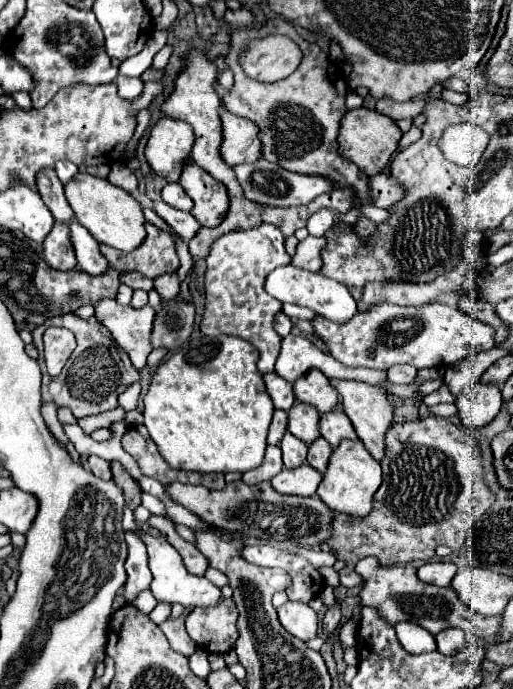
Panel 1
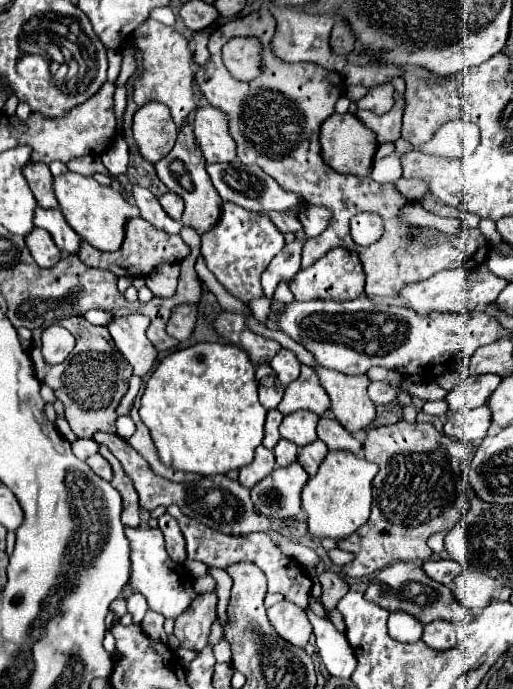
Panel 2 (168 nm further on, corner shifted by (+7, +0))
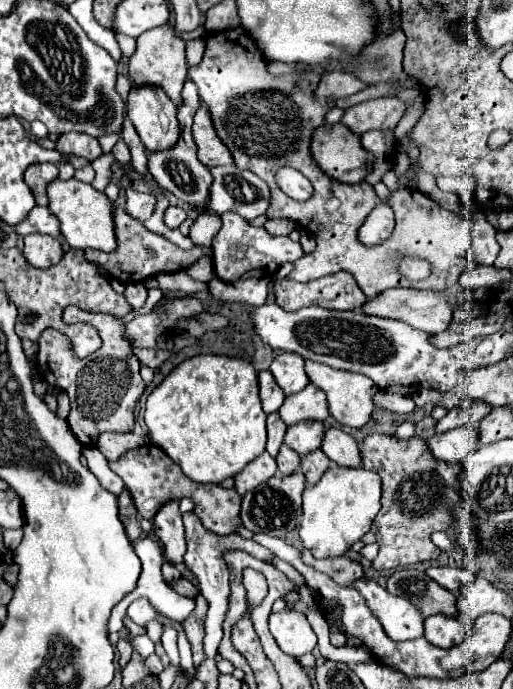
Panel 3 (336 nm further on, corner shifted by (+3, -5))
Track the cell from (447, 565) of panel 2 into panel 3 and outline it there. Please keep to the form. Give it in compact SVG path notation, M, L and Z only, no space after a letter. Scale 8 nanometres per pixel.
M430 567L426 570L426 574L436 580L440 586L444 586L450 592L456 592L460 586L469 584L471 582L471 575L473 573L466 568L456 567Z

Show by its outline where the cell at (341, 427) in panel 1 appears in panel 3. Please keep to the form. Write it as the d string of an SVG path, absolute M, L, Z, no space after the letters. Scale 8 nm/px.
M328 428L326 430L324 442L322 442L322 452L332 462L336 462L340 466L348 466L348 468L362 466L360 450L358 450L356 440L340 428Z

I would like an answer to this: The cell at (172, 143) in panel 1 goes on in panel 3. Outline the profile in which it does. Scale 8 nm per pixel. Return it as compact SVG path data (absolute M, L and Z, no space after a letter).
M132 88L128 94L128 118L150 154L170 150L178 142L176 106L160 88Z

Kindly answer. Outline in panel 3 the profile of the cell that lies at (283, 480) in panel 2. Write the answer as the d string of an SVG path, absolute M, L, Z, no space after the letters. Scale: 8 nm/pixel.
M294 472L288 476L276 474L270 480L266 480L264 484L260 484L254 490L250 490L248 494L244 494L242 514L240 514L244 528L248 528L252 532L262 532L268 536L284 538L288 532L292 532L300 524L304 486L306 486L306 478L302 476L302 472Z

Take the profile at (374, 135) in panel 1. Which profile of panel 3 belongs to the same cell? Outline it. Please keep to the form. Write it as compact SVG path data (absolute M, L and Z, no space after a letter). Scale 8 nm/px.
M342 122L324 124L324 126L316 128L312 134L310 148L312 148L314 160L318 162L322 172L328 174L332 180L338 180L342 184L358 184L370 172L370 164L372 164L370 152L366 152L366 148L362 148L360 136L354 136L354 132L350 132L350 128L346 128Z

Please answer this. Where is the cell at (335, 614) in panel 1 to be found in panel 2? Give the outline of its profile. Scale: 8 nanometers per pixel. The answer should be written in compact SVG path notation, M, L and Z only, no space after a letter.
M322 571L320 583L324 587L322 605L328 609L334 609L338 599L342 599L342 595L346 595L350 589L350 585L344 581L344 577L340 573L334 573L334 571Z

